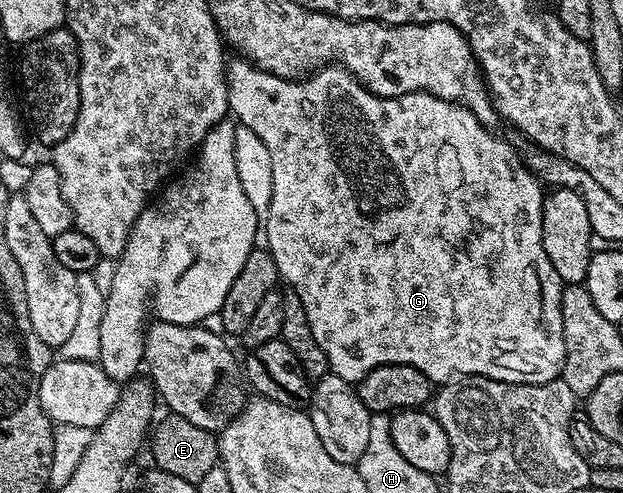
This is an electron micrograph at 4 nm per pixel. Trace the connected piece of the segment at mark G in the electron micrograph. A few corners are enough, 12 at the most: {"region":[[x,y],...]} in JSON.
{"region":[[226,65],[330,372],[559,379],[544,188],[464,106]]}

